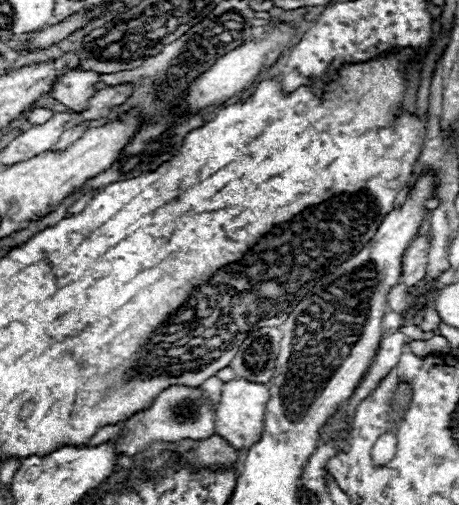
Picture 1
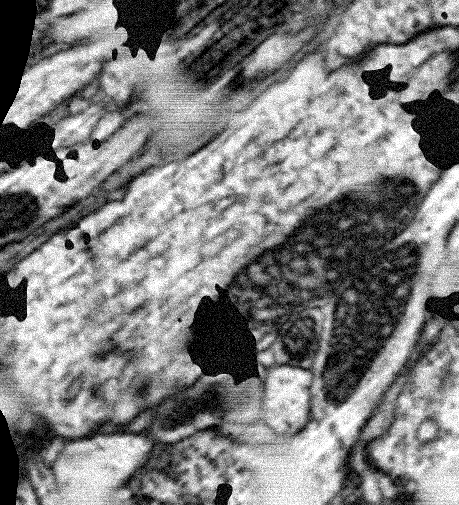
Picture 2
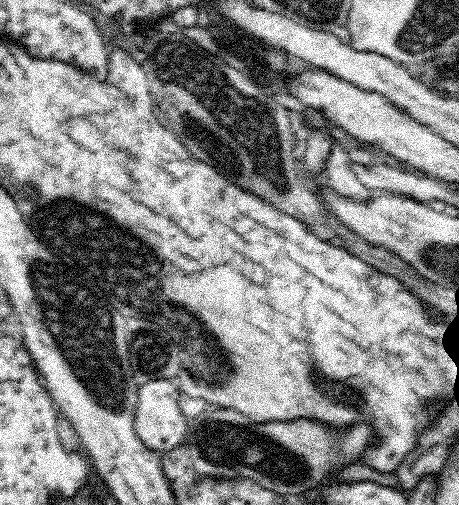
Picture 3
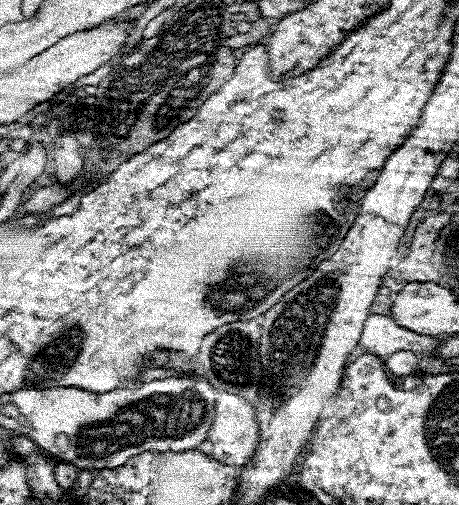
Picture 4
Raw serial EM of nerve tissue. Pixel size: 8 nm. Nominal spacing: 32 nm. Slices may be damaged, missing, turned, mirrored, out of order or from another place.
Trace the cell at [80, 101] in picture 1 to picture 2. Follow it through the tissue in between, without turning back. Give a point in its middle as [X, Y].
[119, 74]

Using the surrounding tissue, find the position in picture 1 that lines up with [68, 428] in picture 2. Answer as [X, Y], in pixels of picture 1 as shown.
[25, 442]

